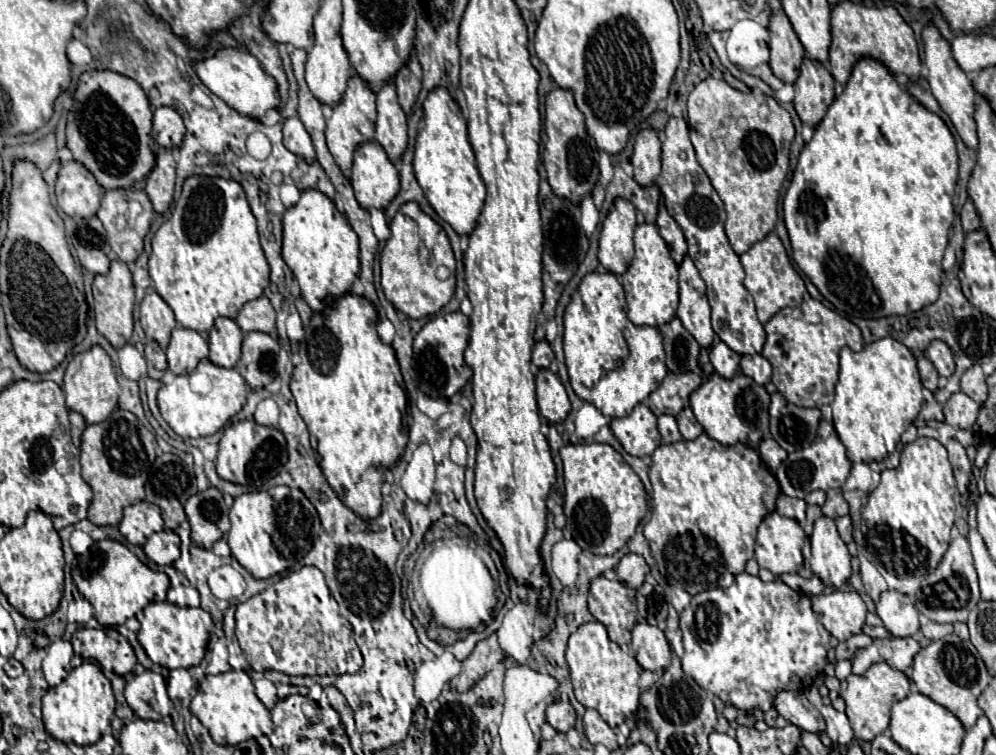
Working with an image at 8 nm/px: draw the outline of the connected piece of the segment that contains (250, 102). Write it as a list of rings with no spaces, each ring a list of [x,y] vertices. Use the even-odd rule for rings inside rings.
[[[222,47],[212,57],[192,61],[190,65],[192,65],[194,73],[198,75],[198,79],[214,95],[224,99],[230,107],[234,107],[238,113],[242,113],[246,117],[252,117],[252,119],[260,117],[268,109],[276,109],[280,103],[274,79],[262,71],[258,59],[252,57],[250,53],[242,53],[240,49],[234,49],[234,47]]]

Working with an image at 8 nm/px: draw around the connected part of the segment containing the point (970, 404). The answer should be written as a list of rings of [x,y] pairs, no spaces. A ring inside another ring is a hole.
[[[958,391],[946,401],[944,417],[946,417],[946,423],[952,427],[970,429],[978,417],[978,409],[980,409],[980,405],[972,397]]]

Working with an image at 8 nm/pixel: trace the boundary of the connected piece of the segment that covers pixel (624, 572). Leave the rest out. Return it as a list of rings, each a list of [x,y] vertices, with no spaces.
[[[626,553],[616,567],[618,581],[624,583],[626,587],[632,587],[632,589],[638,589],[644,583],[644,577],[648,571],[650,569],[648,569],[644,557],[636,555],[636,553]]]

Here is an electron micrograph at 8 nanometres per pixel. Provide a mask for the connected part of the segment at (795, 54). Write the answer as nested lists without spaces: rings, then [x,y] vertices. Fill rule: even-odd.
[[[774,11],[770,15],[770,69],[784,83],[794,83],[804,57],[804,47],[794,33],[784,11]]]

